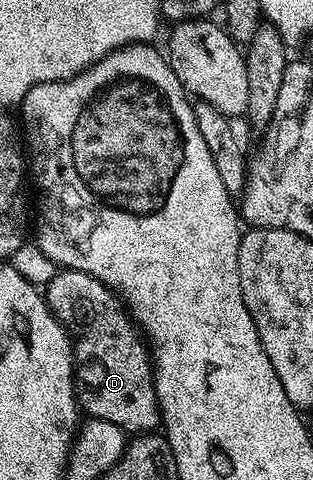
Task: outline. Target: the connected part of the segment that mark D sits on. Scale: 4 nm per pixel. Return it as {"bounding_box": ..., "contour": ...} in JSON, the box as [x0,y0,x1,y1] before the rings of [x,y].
{"bounding_box":[46,268,162,434],"contour":[[[66,268],[57,271],[55,278],[46,285],[46,299],[52,315],[67,328],[68,335],[74,341],[76,394],[81,409],[91,419],[114,422],[114,426],[124,429],[128,434],[148,434],[159,429],[162,424],[160,399],[156,396],[156,377],[150,348],[142,339],[131,315],[122,307],[119,295],[98,278]]]}

